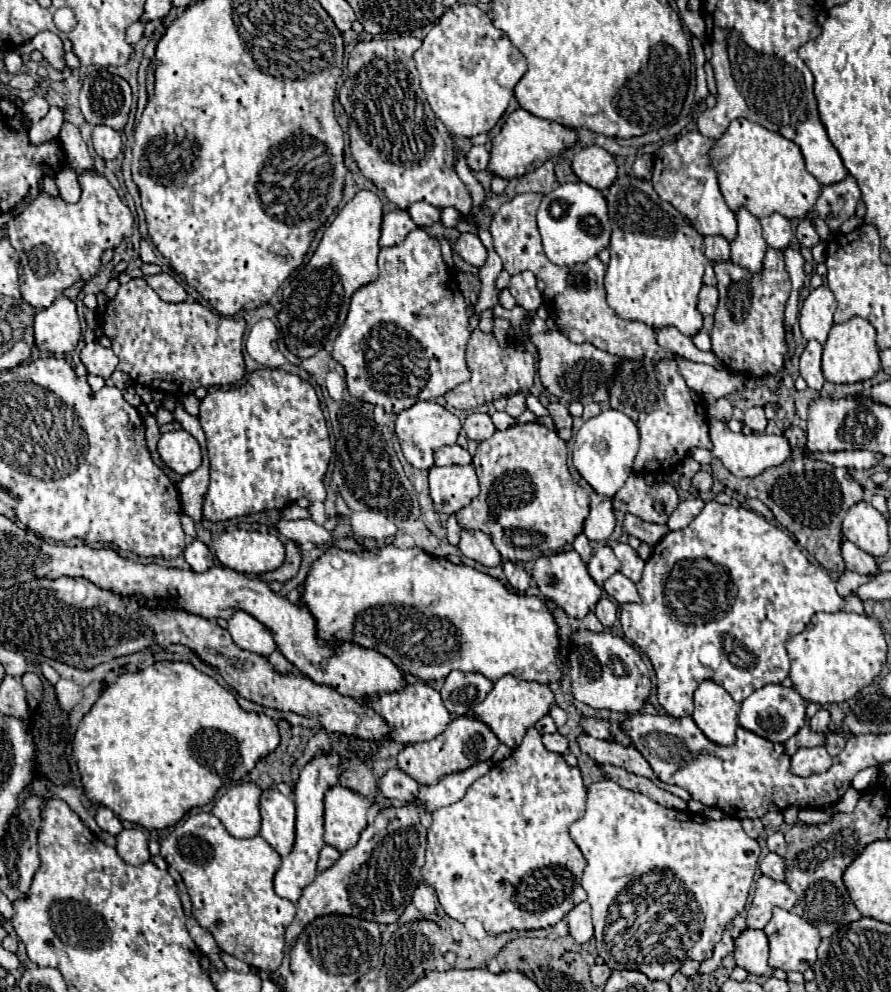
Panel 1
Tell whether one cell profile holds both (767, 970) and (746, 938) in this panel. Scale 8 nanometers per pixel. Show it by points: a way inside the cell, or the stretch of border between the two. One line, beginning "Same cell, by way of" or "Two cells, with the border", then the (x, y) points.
Same cell, by way of (766, 969)

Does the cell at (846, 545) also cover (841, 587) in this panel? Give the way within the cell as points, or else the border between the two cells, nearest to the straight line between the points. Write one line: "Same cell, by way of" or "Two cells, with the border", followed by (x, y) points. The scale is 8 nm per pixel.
Two cells, with the border (846, 570), (852, 571), (853, 573), (860, 573), (861, 575), (876, 574)

